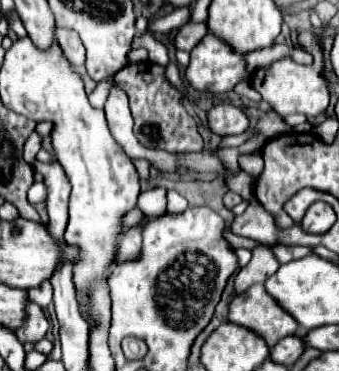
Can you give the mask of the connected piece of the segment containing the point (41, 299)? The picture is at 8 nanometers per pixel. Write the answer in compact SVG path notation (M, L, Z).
M43 281L37 289L29 289L29 299L35 301L37 305L41 305L43 309L47 309L47 305L51 303L51 297L53 297L53 289L51 289L51 283L49 281Z

